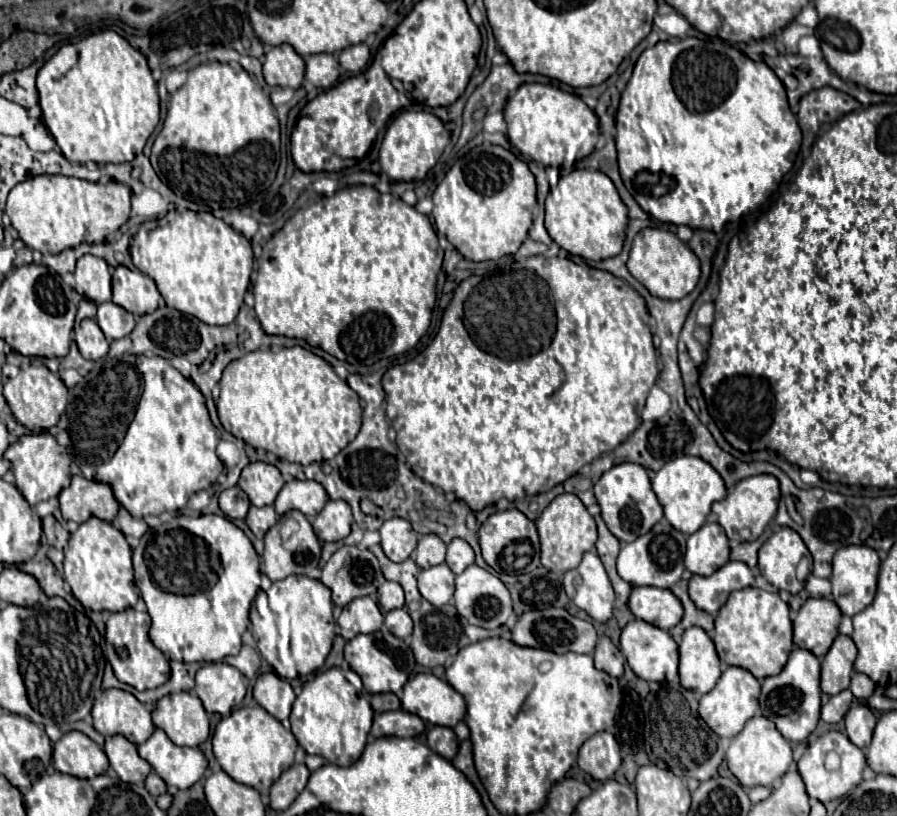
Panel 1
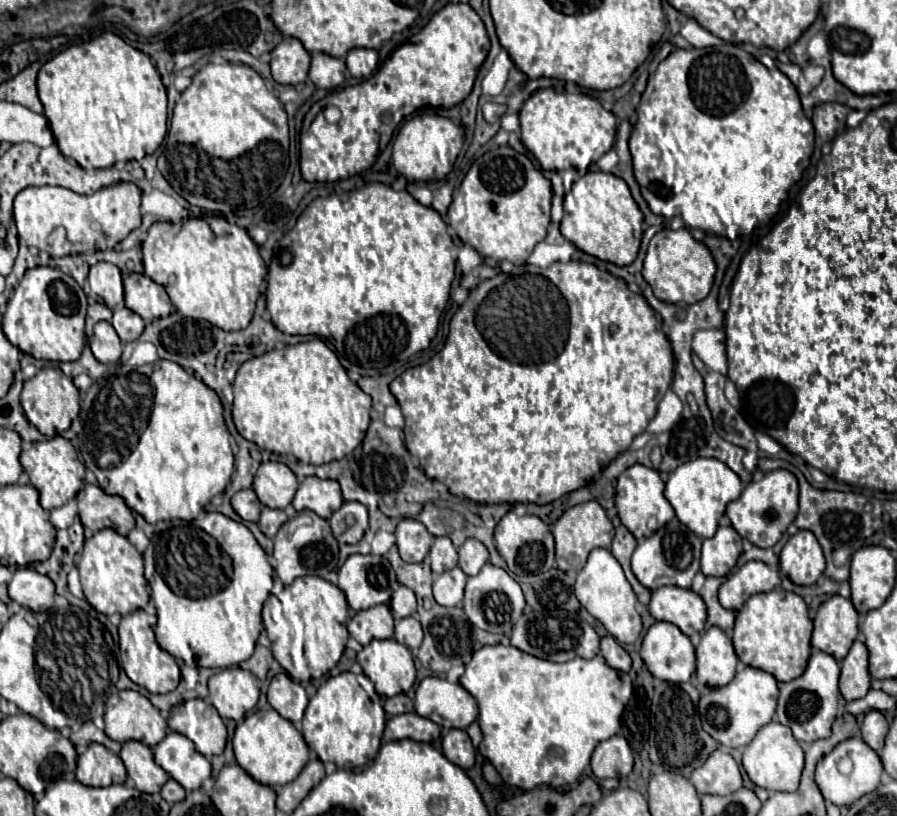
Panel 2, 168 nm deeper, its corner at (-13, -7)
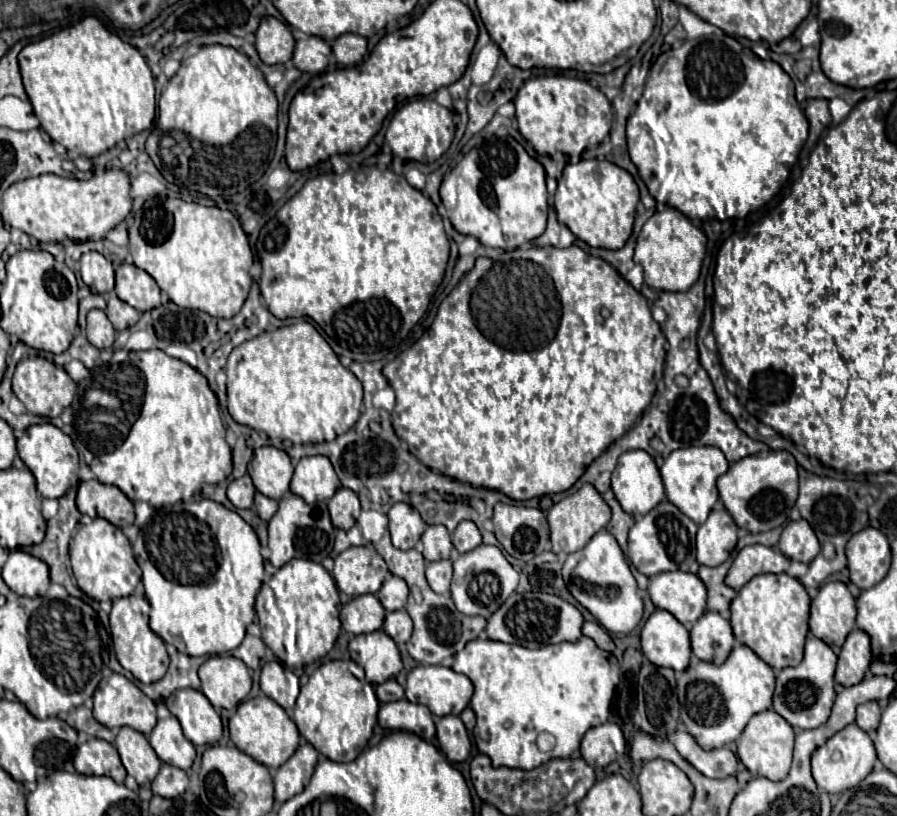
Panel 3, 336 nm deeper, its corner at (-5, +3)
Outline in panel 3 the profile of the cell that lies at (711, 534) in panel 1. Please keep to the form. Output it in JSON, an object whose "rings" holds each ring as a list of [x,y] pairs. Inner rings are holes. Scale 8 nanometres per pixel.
{"rings":[[[722,509],[712,511],[710,517],[698,527],[696,535],[696,559],[700,565],[718,567],[724,563],[732,549],[736,547],[738,527],[734,525],[734,519]]]}

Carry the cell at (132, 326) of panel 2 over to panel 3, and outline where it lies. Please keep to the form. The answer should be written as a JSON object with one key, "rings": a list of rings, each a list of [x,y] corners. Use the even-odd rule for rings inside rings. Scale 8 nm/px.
{"rings":[[[112,293],[108,299],[106,317],[110,319],[110,323],[114,325],[116,331],[124,331],[124,329],[130,329],[140,319],[140,311],[136,311],[134,307],[130,307],[128,303],[124,303],[122,299],[118,299]]]}

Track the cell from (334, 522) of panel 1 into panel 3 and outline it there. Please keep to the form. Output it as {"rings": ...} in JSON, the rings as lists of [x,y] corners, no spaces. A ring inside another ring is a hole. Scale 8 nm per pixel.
{"rings":[[[340,487],[338,493],[328,501],[332,525],[336,529],[350,529],[360,517],[360,501],[352,489]]]}

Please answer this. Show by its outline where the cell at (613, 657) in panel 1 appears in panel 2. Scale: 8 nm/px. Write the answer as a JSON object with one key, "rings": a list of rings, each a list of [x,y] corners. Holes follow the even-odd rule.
{"rings":[[[606,635],[606,637],[600,639],[600,653],[606,659],[606,663],[610,663],[610,667],[614,667],[618,671],[624,671],[624,673],[630,671],[630,665],[632,665],[630,655],[616,643],[614,637]]]}

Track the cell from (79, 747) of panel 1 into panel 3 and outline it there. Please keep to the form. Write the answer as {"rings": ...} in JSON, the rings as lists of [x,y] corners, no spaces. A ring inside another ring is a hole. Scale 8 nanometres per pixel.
{"rings":[[[88,739],[82,743],[74,755],[74,767],[82,775],[108,775],[116,783],[122,783],[126,777],[118,751],[102,739]]]}

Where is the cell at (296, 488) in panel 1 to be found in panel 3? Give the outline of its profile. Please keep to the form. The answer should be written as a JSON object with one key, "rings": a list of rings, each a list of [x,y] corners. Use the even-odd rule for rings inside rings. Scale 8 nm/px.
{"rings":[[[302,457],[294,469],[290,491],[306,503],[328,501],[340,487],[340,481],[326,457]]]}

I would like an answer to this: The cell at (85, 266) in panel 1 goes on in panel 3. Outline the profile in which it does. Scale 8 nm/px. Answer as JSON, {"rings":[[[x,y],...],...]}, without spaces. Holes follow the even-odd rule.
{"rings":[[[88,251],[80,259],[80,277],[88,287],[94,287],[98,293],[108,293],[114,289],[114,269],[112,263],[106,261],[98,251]]]}

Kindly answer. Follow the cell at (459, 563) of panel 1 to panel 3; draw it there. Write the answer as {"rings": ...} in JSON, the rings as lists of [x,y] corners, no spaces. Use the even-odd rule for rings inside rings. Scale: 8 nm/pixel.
{"rings":[[[462,521],[452,533],[452,545],[458,553],[468,553],[482,543],[482,535],[472,521]]]}

